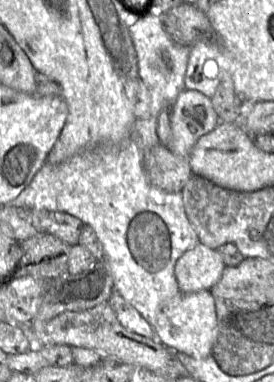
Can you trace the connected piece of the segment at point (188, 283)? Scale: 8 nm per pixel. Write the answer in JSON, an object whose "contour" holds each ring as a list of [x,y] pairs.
{"contour":[[[198,242],[176,261],[174,273],[182,293],[195,293],[211,290],[220,280],[225,267],[217,249]]]}

